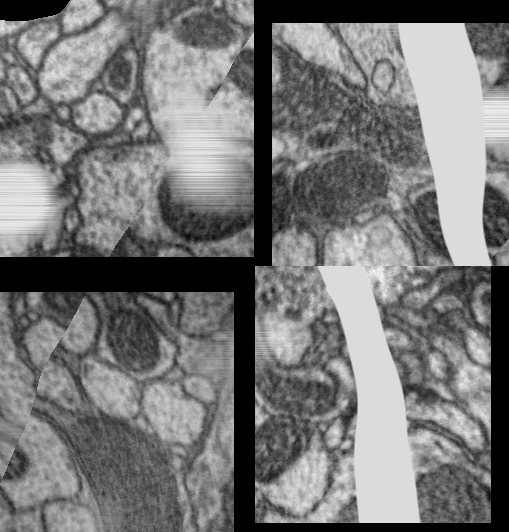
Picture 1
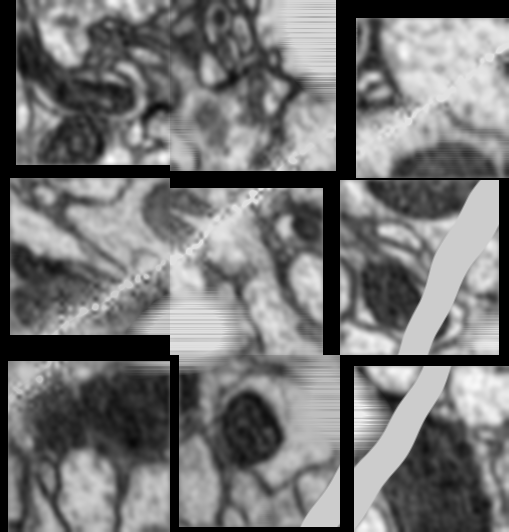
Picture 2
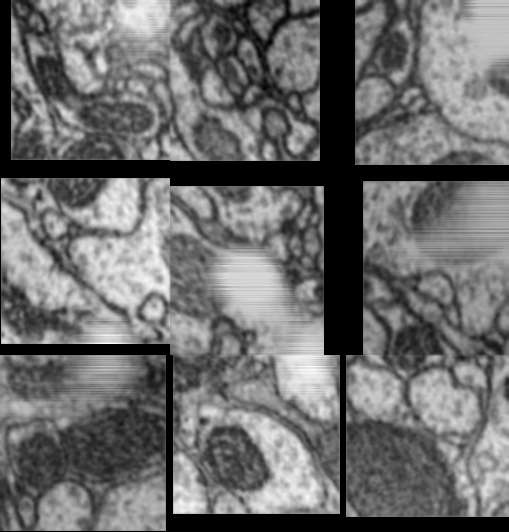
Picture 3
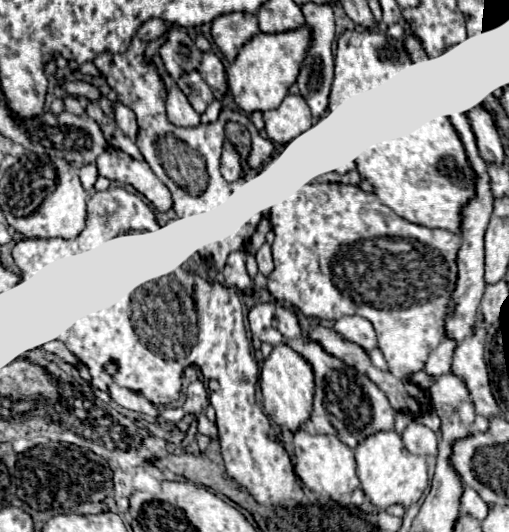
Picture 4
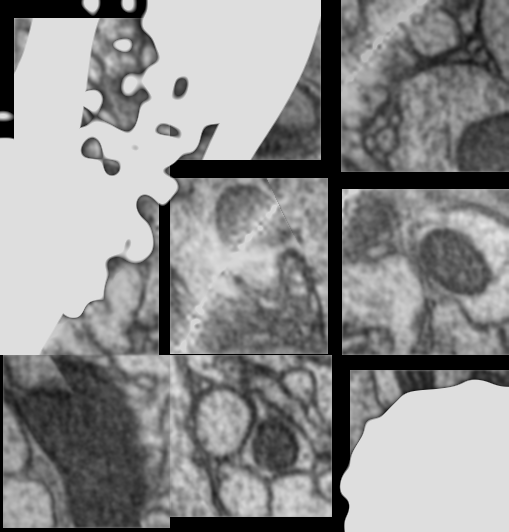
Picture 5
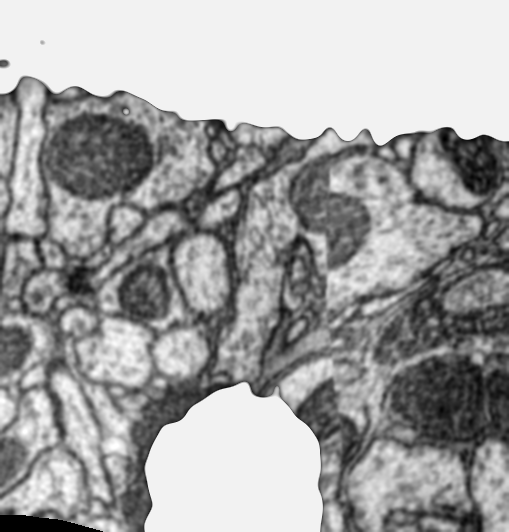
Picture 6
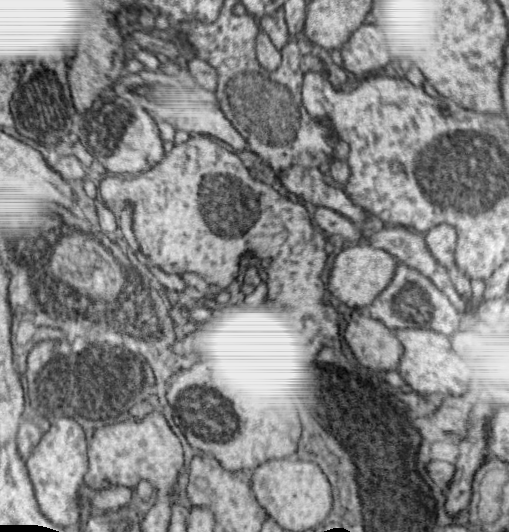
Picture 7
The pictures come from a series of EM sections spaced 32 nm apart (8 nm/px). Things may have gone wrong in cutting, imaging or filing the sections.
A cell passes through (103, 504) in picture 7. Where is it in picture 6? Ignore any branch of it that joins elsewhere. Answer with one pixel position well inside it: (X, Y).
(439, 525)

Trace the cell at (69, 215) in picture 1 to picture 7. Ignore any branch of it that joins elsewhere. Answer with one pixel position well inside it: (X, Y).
(339, 170)

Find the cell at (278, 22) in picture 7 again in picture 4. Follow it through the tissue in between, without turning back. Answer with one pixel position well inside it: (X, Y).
(196, 90)

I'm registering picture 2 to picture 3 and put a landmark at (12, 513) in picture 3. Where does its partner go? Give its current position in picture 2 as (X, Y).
(34, 480)

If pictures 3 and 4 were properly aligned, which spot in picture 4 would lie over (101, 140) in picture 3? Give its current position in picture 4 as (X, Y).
(40, 160)

